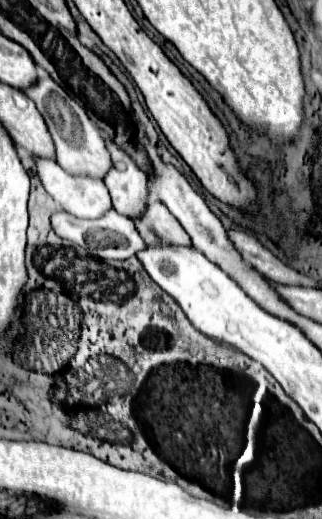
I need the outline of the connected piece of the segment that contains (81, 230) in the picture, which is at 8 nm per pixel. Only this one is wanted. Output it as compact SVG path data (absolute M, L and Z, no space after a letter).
M58 210L52 216L52 226L58 236L62 236L70 242L76 242L80 248L86 248L90 254L94 254L94 248L98 248L102 260L128 260L146 248L134 222L130 218L126 220L126 216L120 216L116 210L110 210L106 216L102 216L98 220L80 220L76 216L70 216L68 212Z

